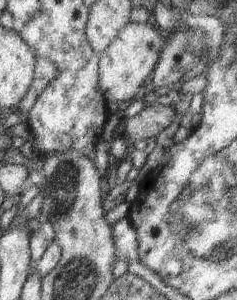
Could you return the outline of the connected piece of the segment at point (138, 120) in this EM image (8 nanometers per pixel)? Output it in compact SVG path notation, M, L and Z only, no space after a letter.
M145 105L143 110L135 116L127 117L125 136L127 142L147 137L155 137L169 127L175 119L173 105Z

